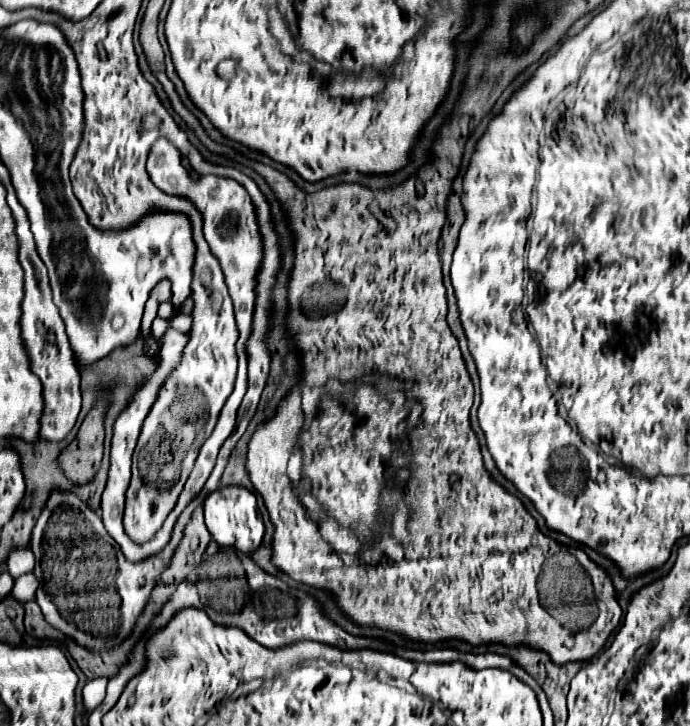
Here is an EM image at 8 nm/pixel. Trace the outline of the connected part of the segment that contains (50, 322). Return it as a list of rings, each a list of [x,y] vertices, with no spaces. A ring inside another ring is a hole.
[[[5,185],[7,189],[7,203],[11,207],[13,219],[15,219],[15,233],[19,237],[19,263],[25,271],[25,293],[21,301],[21,339],[25,345],[25,351],[31,361],[31,371],[39,377],[43,385],[43,399],[45,399],[45,413],[41,415],[41,435],[49,441],[59,441],[67,437],[67,433],[73,429],[77,415],[81,411],[81,391],[79,391],[79,371],[75,365],[75,355],[69,345],[69,337],[65,333],[65,323],[59,315],[59,309],[55,307],[51,299],[51,287],[47,279],[47,267],[41,261],[33,233],[29,231],[29,219],[21,203],[17,201],[17,193],[11,185]]]

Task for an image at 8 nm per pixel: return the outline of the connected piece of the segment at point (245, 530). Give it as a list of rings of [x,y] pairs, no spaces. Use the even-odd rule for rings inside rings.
[[[237,485],[219,487],[213,493],[209,493],[203,507],[205,507],[207,529],[219,545],[235,547],[243,553],[253,553],[261,545],[263,535],[265,535],[265,525],[263,525],[261,511],[255,507],[255,493],[253,491],[249,491],[245,487],[237,487]]]

